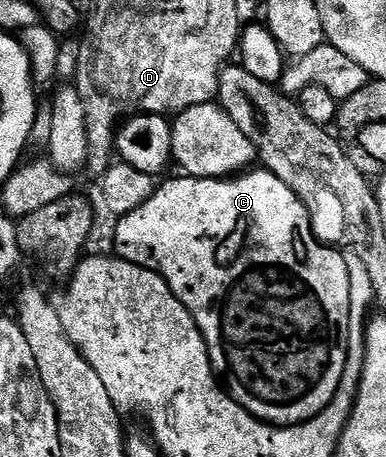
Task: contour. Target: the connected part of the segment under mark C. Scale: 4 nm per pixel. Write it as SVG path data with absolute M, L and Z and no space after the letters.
M253 168L227 178L180 177L173 178L170 182L162 181L151 200L147 200L147 204L135 208L135 212L127 216L116 219L117 227L113 230L113 242L117 245L116 257L160 274L173 295L185 305L187 312L191 312L209 349L214 371L223 376L228 393L249 414L254 414L271 426L298 426L300 422L319 416L319 412L323 412L323 408L327 408L327 404L331 404L338 397L337 389L345 378L345 365L349 362L351 339L348 336L348 301L351 290L342 251L318 242L309 223L307 208L298 200L295 192L291 192L291 188L287 188L287 184L283 184L283 180L275 177L270 170Z

